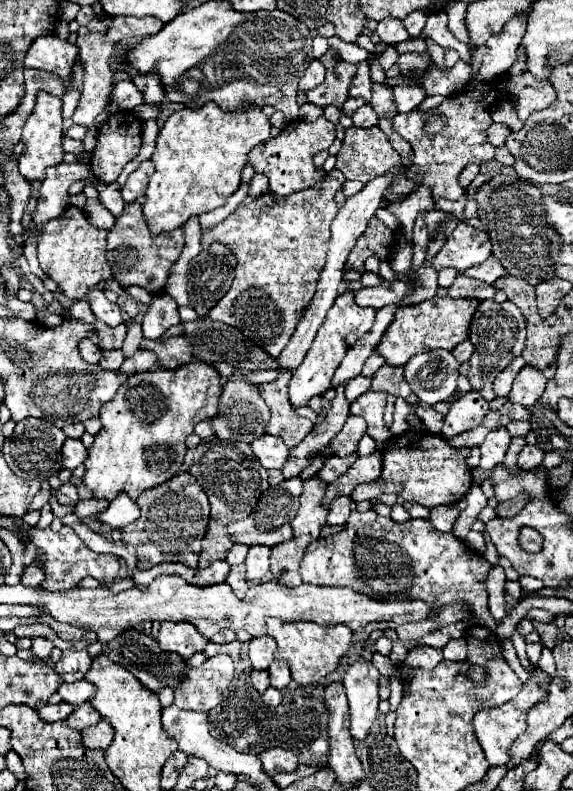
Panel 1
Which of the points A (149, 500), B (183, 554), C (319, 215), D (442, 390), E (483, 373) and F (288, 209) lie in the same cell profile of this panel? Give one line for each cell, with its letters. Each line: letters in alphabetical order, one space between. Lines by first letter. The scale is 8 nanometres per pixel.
A B
C F
D
E

